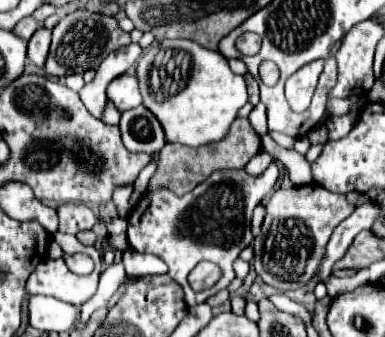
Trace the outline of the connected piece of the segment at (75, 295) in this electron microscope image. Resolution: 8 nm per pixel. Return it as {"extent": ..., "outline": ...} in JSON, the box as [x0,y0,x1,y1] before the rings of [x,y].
{"extent":[25,250,103,306],"outline":[[[99,250],[93,252],[93,260],[95,260],[95,270],[89,276],[73,274],[63,260],[47,260],[31,272],[25,284],[25,290],[27,294],[53,296],[73,306],[81,306],[97,290],[97,280],[99,280],[101,266],[103,266],[103,258]]]}

